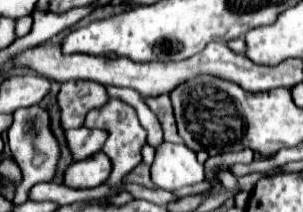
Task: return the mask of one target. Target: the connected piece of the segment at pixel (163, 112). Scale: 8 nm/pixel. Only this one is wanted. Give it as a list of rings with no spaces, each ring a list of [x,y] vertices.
[[[169,95],[147,97],[145,103],[147,103],[147,107],[157,115],[159,123],[163,125],[165,139],[171,141],[171,143],[181,143],[183,139],[179,139],[179,133],[177,133],[177,125],[175,125],[175,119],[173,119],[173,111],[171,111],[171,99],[169,99]]]

